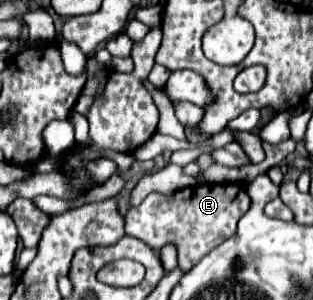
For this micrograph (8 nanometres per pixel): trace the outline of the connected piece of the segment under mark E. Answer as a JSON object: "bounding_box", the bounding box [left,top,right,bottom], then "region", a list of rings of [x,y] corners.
{"bounding_box":[125,183,251,273],"region":[[[223,183],[223,185],[193,185],[171,195],[151,193],[139,207],[131,207],[125,213],[125,233],[141,239],[151,249],[161,249],[167,243],[177,247],[179,269],[187,273],[193,265],[205,257],[213,247],[233,237],[237,221],[249,211],[251,197],[245,191],[245,183]]]}

